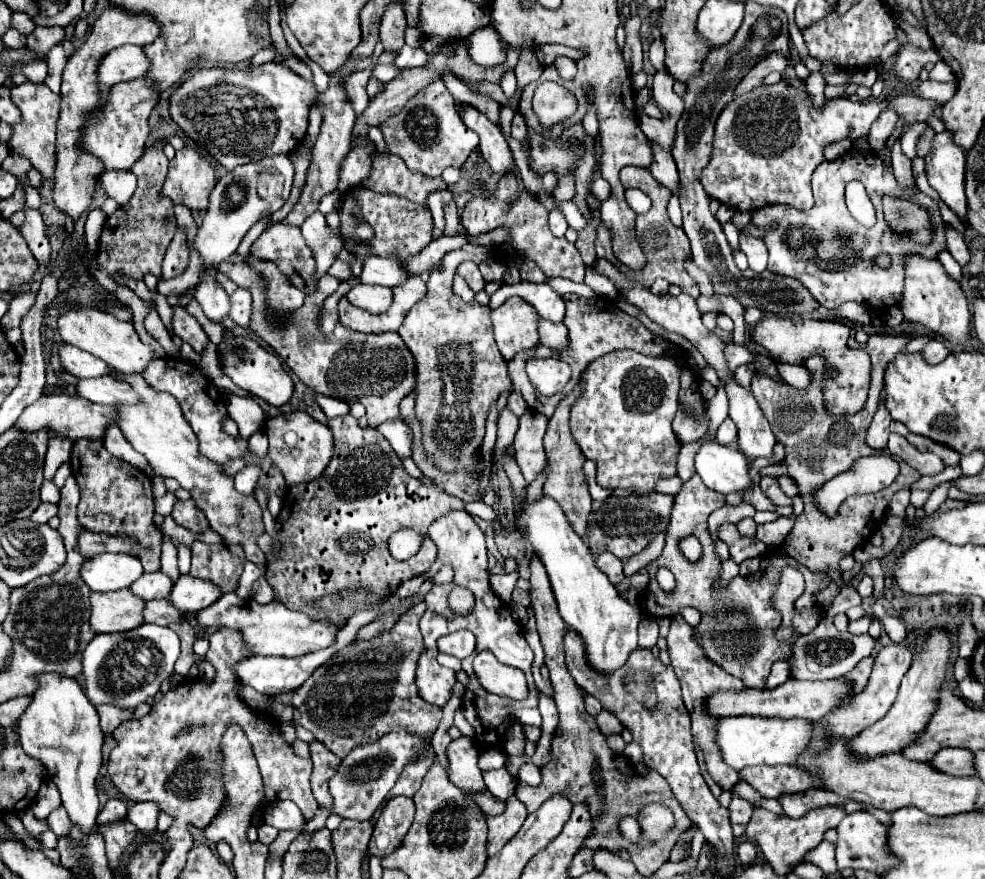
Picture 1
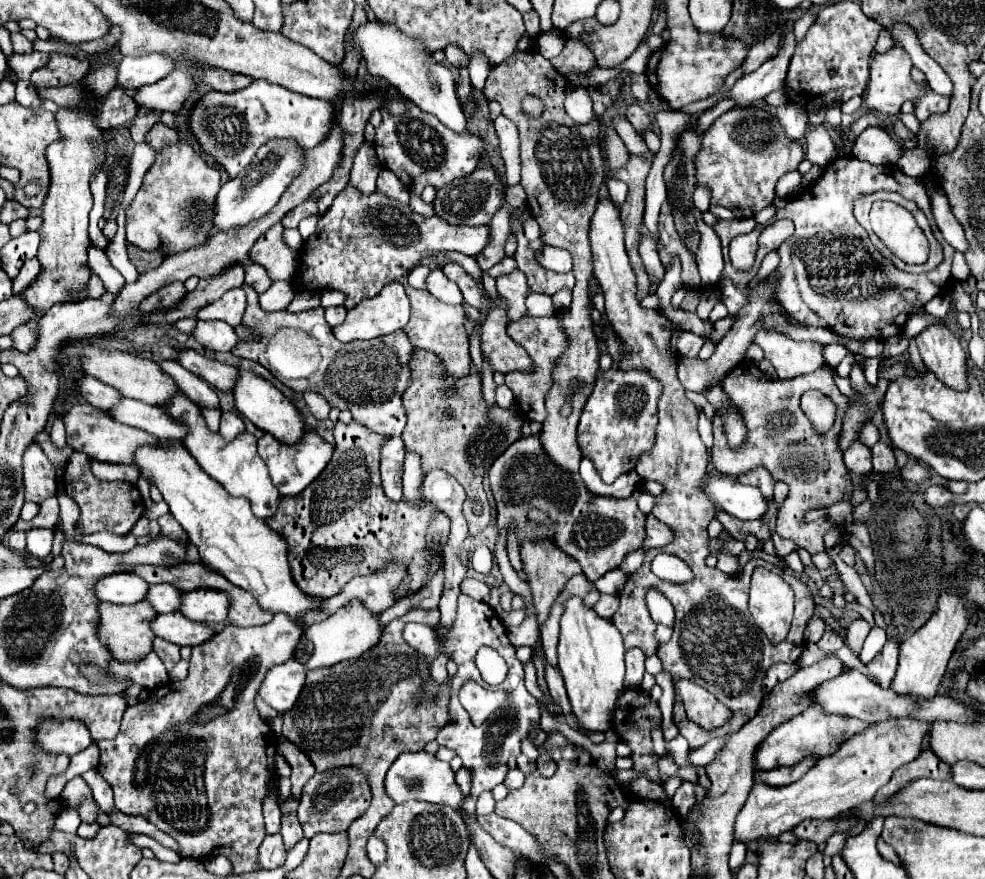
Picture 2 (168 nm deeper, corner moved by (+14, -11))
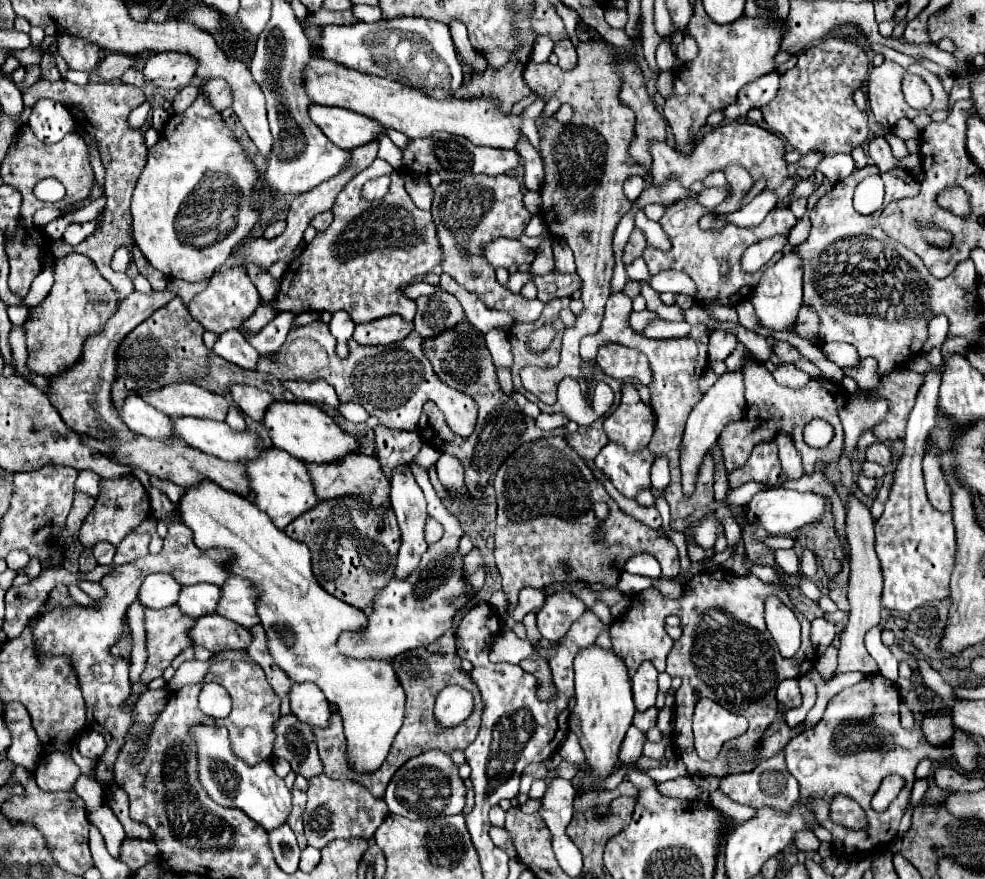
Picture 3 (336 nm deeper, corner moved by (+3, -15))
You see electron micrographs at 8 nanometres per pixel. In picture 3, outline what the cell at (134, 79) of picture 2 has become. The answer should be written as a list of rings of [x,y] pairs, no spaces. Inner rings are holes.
[[[161,52],[149,56],[141,72],[145,80],[153,82],[159,88],[179,90],[191,84],[195,76],[195,60],[179,52]]]

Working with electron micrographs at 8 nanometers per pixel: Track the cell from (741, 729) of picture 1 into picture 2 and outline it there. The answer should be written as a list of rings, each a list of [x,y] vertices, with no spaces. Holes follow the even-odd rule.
[[[818,704],[808,708],[808,712],[802,712],[796,716],[796,720],[788,720],[788,724],[780,724],[764,744],[760,744],[760,752],[756,752],[756,770],[772,770],[776,766],[796,766],[808,756],[814,758],[826,758],[832,752],[836,752],[848,738],[864,732],[868,724],[862,720],[854,720],[848,716],[838,714],[826,714]]]

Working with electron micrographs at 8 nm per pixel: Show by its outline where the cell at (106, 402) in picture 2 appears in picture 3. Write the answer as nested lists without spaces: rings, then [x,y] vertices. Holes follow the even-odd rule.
[[[137,394],[127,396],[127,400],[121,406],[121,420],[129,426],[131,432],[145,434],[149,438],[165,440],[173,436],[173,426],[169,416],[155,410],[147,402],[143,402]]]

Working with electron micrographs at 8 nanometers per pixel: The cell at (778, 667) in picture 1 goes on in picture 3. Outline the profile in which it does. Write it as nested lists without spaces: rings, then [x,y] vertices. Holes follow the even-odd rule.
[[[791,678],[791,680],[783,680],[777,688],[777,700],[781,704],[789,704],[789,706],[799,706],[801,704],[801,694],[799,694],[799,680]]]

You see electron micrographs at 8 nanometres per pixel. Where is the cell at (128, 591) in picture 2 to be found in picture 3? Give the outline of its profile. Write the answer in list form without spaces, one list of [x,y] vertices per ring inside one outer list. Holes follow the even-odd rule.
[[[149,574],[139,588],[139,602],[147,608],[159,610],[159,608],[167,608],[171,604],[177,602],[181,584],[177,584],[171,576],[167,574]]]

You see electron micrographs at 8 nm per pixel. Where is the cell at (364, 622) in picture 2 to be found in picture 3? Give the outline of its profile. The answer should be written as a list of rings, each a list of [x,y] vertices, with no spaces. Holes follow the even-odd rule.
[[[413,468],[415,480],[421,486],[425,498],[427,498],[427,512],[435,520],[439,520],[445,528],[445,536],[429,546],[429,550],[423,554],[419,568],[407,578],[407,580],[391,580],[379,594],[373,598],[371,612],[367,614],[367,624],[357,632],[343,632],[339,636],[339,652],[343,656],[355,656],[355,658],[383,658],[389,660],[401,652],[427,646],[435,638],[439,638],[445,630],[453,628],[453,618],[457,610],[461,610],[471,596],[465,596],[465,582],[463,582],[463,562],[461,554],[457,554],[459,538],[463,536],[463,528],[459,520],[443,508],[441,500],[437,498],[429,476],[421,468]]]

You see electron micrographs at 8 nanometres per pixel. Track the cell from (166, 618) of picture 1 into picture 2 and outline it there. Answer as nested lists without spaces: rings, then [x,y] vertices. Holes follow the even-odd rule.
[[[182,612],[156,616],[156,620],[152,620],[152,630],[156,636],[178,646],[198,646],[208,642],[216,634],[208,624],[188,620],[186,616],[182,616]]]

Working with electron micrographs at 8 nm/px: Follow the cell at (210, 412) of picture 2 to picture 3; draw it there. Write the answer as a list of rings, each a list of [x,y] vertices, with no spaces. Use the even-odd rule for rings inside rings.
[[[175,382],[167,384],[165,388],[143,390],[139,396],[169,418],[195,416],[207,420],[225,420],[227,416],[227,400],[193,382]]]

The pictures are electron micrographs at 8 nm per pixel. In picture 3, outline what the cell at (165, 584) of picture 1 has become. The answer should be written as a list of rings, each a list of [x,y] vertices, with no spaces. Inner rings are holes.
[[[215,584],[183,586],[179,592],[177,606],[189,618],[199,618],[199,616],[207,616],[215,612],[219,596],[221,596],[221,588]]]

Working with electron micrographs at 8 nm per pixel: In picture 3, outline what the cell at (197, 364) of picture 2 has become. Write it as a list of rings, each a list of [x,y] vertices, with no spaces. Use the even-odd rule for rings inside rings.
[[[231,384],[229,394],[233,402],[239,406],[239,410],[253,420],[263,420],[267,406],[275,400],[269,392],[263,392],[255,386],[245,386],[245,384]]]

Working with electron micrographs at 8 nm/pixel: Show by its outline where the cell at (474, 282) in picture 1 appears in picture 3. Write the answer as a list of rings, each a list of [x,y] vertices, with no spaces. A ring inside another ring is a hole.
[[[509,174],[499,176],[465,176],[461,180],[443,182],[435,190],[435,200],[431,208],[437,236],[443,250],[441,268],[467,292],[477,294],[477,298],[493,310],[507,312],[515,322],[535,322],[543,312],[541,300],[529,300],[521,294],[513,294],[509,288],[501,286],[495,278],[495,268],[481,256],[481,244],[495,240],[497,236],[519,238],[531,220],[529,210],[523,206],[523,194],[517,178]]]

